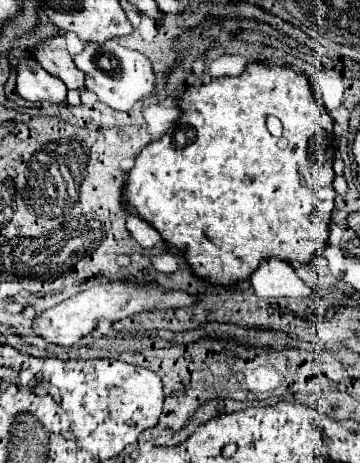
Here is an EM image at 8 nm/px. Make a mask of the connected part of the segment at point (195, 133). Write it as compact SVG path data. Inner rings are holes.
M249 63L245 71L239 77L217 77L211 79L211 83L203 83L199 87L187 87L187 91L177 101L181 109L181 117L177 123L163 133L157 141L151 141L135 159L133 169L127 173L127 201L137 209L139 217L151 223L165 241L169 241L171 247L185 249L187 263L193 267L193 271L217 285L233 285L235 281L247 279L263 259L267 257L279 257L283 261L299 261L309 263L311 257L327 245L329 237L329 217L333 211L333 199L335 191L331 187L331 181L335 177L331 165L335 157L335 135L333 135L333 119L331 115L321 107L319 99L313 93L313 87L309 79L297 71L293 71L287 65L267 65L267 63ZM265 115L277 115L283 123L283 135L277 139L273 137L265 127Z

